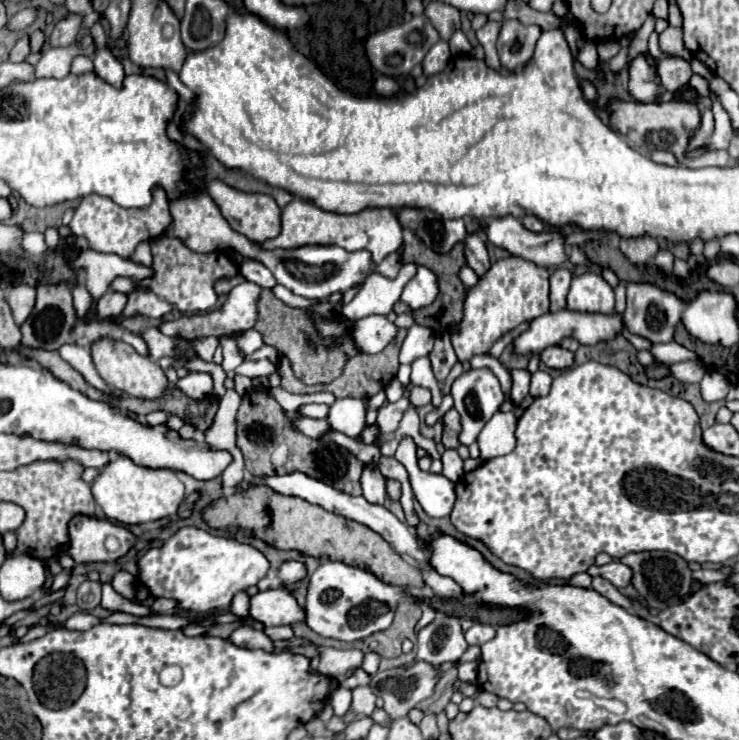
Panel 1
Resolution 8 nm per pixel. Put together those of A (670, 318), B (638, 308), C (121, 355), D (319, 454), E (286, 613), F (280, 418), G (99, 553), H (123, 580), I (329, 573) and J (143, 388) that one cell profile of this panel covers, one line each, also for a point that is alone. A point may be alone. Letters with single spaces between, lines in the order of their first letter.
A B
C J
D F
E
G
H
I

